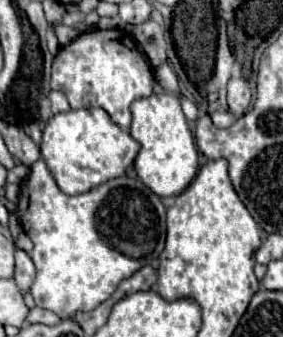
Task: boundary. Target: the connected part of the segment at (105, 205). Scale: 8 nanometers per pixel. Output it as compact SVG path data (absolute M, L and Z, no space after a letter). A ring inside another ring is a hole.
M43 159L33 163L29 169L31 173L23 183L23 199L19 201L17 215L35 245L31 259L35 263L37 277L31 285L31 295L37 307L49 309L61 319L71 319L77 311L93 311L93 307L101 305L123 279L129 279L129 275L137 273L143 265L149 265L161 255L165 247L165 207L161 199L139 179L125 175L115 177L87 193L71 197L57 187Z

